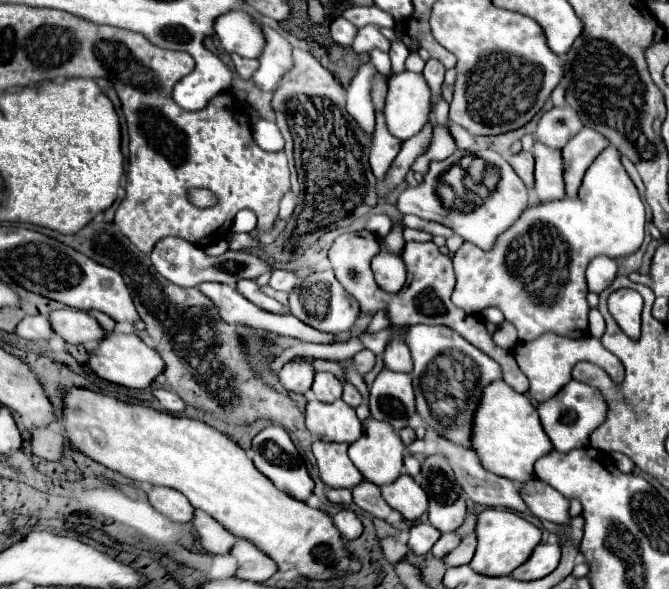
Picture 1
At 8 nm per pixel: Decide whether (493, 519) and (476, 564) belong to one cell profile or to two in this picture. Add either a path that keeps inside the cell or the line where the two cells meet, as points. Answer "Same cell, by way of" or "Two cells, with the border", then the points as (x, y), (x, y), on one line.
Same cell, by way of (495, 530), (483, 549)

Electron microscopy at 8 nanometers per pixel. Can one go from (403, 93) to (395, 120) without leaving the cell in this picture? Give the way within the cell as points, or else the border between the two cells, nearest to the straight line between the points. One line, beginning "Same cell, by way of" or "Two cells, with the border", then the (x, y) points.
Same cell, by way of (403, 108)

